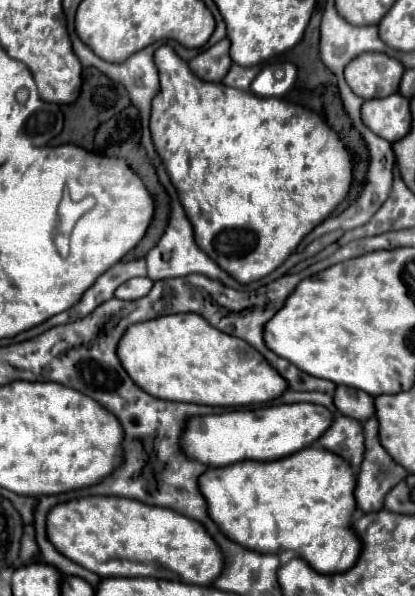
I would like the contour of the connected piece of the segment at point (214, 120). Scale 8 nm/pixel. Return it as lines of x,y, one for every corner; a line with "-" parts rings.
162,45
156,49
154,61
156,61
156,67
160,73
160,93
154,97
154,103
152,103
150,133
152,133
154,147
156,147
158,155
162,157
162,161
168,169
168,175
180,193
180,201
194,225
196,243
200,245
200,249
206,251
206,255
210,259
214,259
224,271
228,271
240,283
258,281
258,279
266,277
268,273
272,273
274,269
278,269
288,259
288,255
294,253
298,243
344,201
344,197
348,195
350,185
352,185
352,159
350,159
346,147
342,145
338,133
332,127
328,127
328,123
318,113
304,109
302,105
294,105
294,103
288,103
288,101
282,101
276,97
258,97
250,91
226,87
222,83
202,81
190,71
188,63
184,59
180,59
174,53
174,49
168,45

